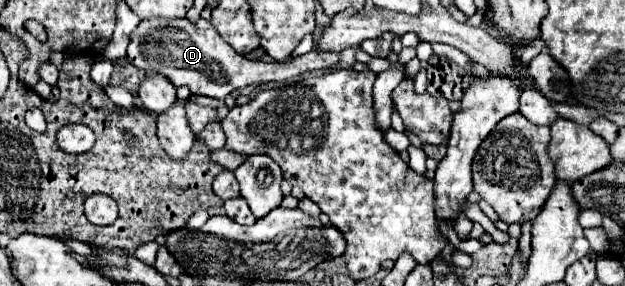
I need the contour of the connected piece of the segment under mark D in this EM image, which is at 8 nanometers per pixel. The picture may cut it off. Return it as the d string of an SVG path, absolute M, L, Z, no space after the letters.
M150 18L142 20L130 34L130 62L146 72L146 74L166 74L166 78L174 86L188 86L192 94L226 98L230 92L244 88L248 84L266 84L266 82L282 82L304 72L332 68L338 62L338 54L334 52L318 52L312 50L304 56L290 58L286 62L254 62L234 52L214 30L214 26L206 20L190 22L182 20L166 20L166 18Z

